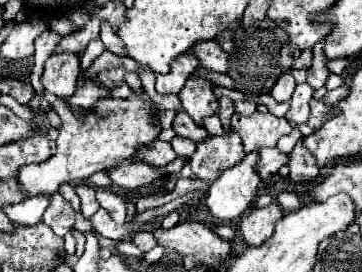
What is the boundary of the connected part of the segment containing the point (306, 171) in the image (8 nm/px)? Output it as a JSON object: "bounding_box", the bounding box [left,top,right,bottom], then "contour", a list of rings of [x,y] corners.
{"bounding_box":[290,137,320,183],"contour":[[[304,137],[296,143],[296,147],[290,153],[290,179],[296,183],[312,181],[320,175],[320,169],[316,165],[316,159],[304,145]]]}

